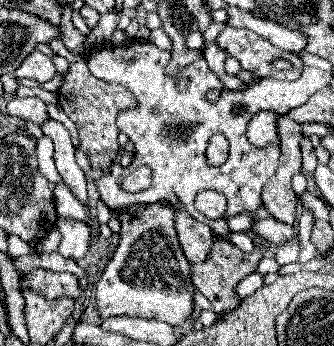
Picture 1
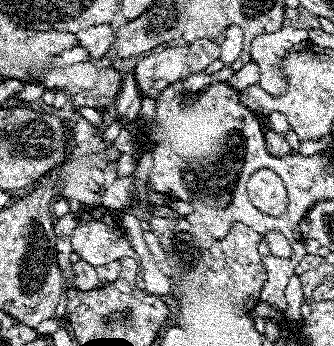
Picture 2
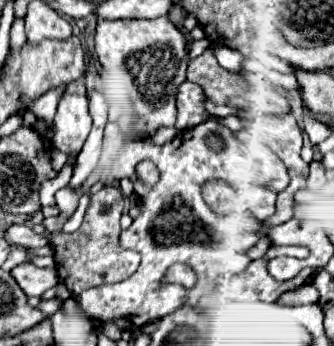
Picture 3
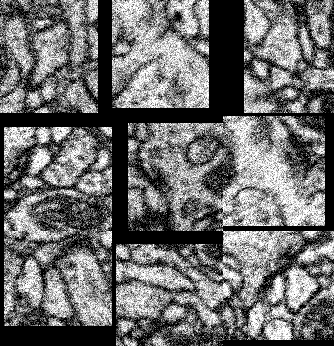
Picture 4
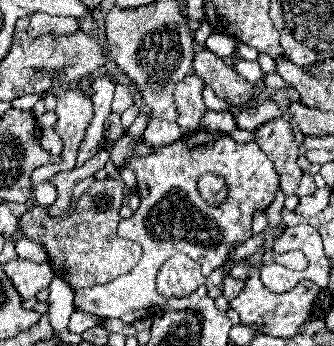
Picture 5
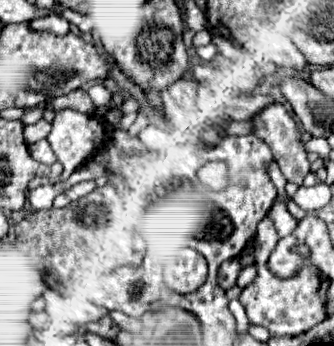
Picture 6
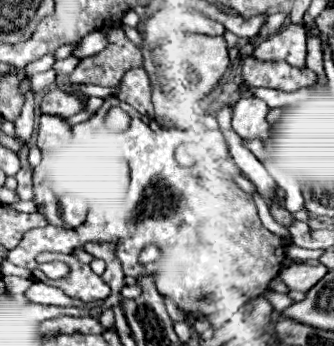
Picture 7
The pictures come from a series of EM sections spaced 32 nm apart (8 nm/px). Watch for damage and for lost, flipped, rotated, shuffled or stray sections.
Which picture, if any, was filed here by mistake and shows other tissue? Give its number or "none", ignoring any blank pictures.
none

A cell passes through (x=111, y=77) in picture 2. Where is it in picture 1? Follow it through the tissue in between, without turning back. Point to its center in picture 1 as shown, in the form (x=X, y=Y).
(x=216, y=281)

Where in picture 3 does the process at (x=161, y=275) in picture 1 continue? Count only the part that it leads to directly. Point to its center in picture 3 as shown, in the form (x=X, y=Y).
(x=144, y=58)

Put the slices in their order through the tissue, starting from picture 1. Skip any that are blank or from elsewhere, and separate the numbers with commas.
1, 7, 3, 4, 5, 6, 2

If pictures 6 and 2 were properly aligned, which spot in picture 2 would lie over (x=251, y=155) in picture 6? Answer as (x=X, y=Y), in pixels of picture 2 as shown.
(x=178, y=99)

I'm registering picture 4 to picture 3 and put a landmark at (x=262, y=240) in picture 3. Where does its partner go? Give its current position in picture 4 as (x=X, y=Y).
(x=200, y=49)

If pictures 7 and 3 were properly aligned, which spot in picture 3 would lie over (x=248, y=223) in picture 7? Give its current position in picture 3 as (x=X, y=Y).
(x=91, y=229)

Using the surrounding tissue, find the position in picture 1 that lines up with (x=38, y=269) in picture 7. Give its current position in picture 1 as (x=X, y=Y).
(x=299, y=65)

